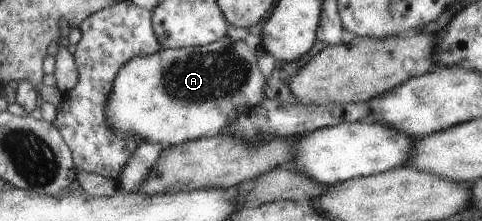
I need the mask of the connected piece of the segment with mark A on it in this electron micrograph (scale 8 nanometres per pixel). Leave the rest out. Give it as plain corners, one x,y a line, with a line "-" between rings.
225,36
214,43
205,46
185,47
185,48
162,48
158,53
150,55
141,55
132,58
128,63
125,63
118,72
117,78
114,80
112,94
109,95
108,105
108,121
113,125
113,129
117,130
122,136
136,138
139,136
144,142
151,144
162,144
166,148
176,144
183,144
186,141
204,138
205,136
217,136
220,130
229,126
235,119
246,110
257,106
262,100
266,99
264,96
264,89
266,89
266,77
262,73
262,69
258,68
258,51
255,47
252,49
248,43
243,40
232,41
230,37

